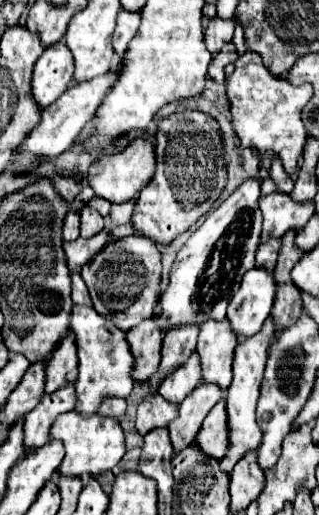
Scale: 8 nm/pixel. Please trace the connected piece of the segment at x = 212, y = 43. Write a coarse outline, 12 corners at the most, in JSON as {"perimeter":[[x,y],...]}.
{"perimeter":[[210,19],[206,49],[216,57],[234,35],[234,21]]}

